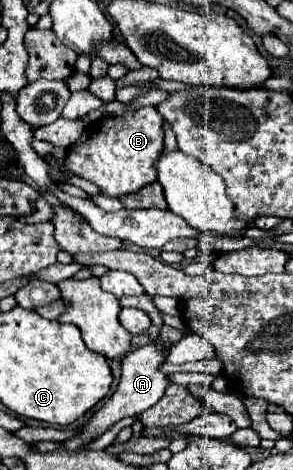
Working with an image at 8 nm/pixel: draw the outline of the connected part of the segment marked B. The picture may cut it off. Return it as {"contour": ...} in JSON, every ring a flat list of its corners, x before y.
{"contour":[[145,106,131,116,99,120,99,124,89,124,81,138,67,152,67,170,99,186,103,196,123,198,139,188,153,184,157,172,153,162,163,152,163,116,157,108]]}

